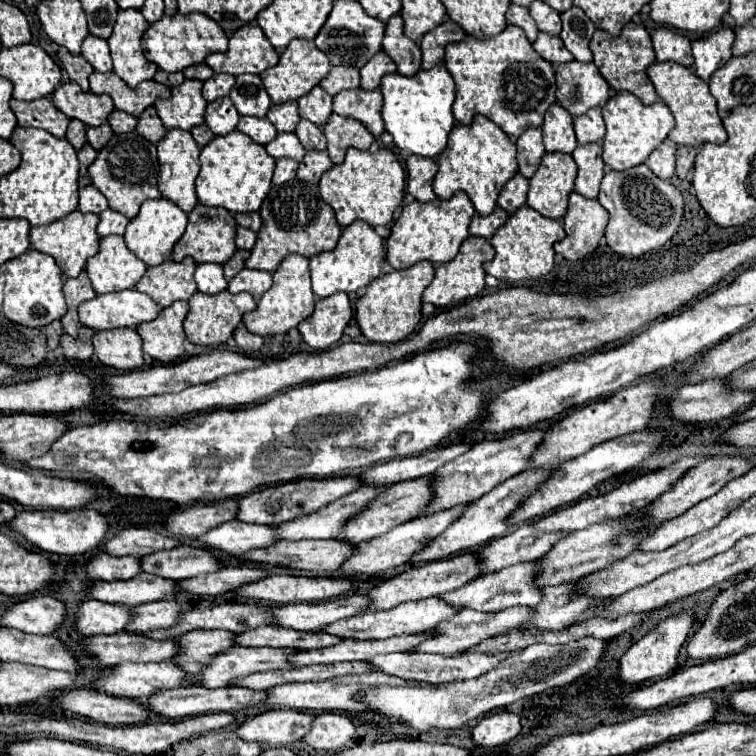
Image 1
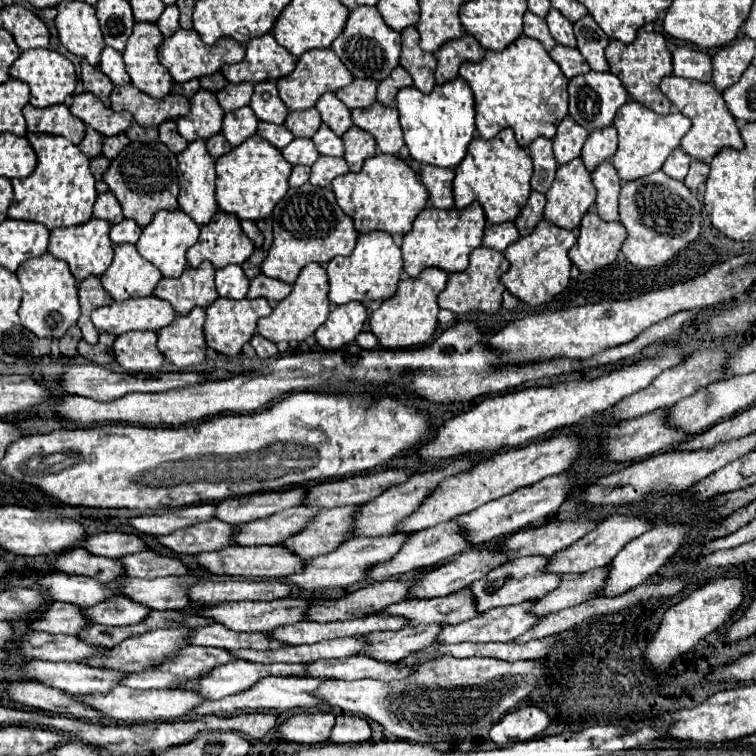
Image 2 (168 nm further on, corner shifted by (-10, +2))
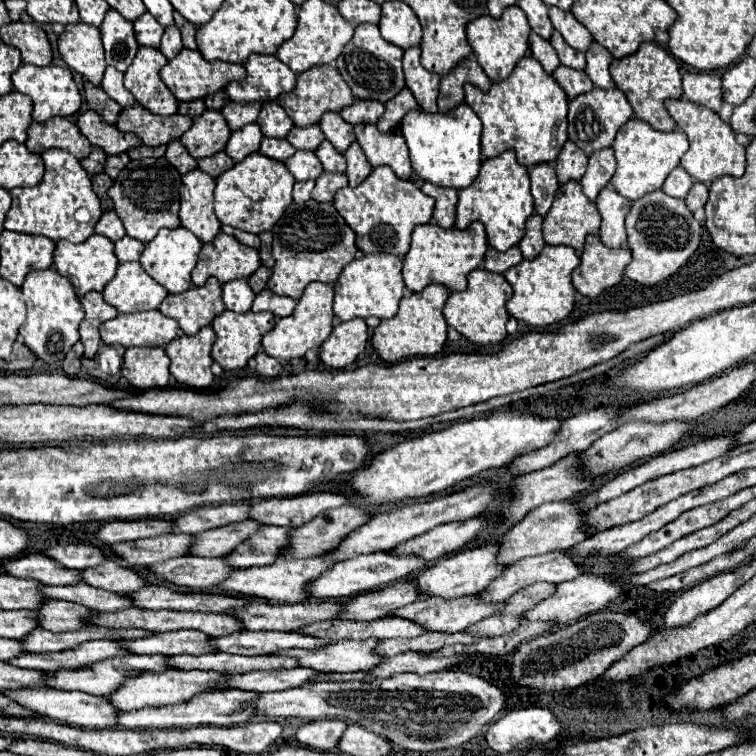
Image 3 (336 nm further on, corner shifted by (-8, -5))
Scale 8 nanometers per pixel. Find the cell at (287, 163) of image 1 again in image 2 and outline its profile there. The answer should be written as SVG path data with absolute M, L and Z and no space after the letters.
M294 165L292 167L292 175L290 175L290 187L300 187L308 181L310 177L310 167L306 165Z

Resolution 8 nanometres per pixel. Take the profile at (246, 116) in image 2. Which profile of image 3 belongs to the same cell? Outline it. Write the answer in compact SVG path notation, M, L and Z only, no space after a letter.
M246 124L238 132L232 132L232 136L226 144L226 154L234 162L242 162L246 156L258 152L260 142L262 142L262 132L260 132L258 124Z

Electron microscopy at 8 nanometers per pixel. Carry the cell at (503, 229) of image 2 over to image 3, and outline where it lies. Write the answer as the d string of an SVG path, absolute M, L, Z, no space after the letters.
M518 246L510 248L506 252L496 252L494 248L488 248L484 268L490 270L490 272L494 272L494 274L504 274L514 264L520 264L520 262L522 262L522 252L520 252Z

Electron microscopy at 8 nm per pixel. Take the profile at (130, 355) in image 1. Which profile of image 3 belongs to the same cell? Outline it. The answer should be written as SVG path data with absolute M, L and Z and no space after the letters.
M128 348L124 354L122 376L138 390L166 388L170 372L164 348Z

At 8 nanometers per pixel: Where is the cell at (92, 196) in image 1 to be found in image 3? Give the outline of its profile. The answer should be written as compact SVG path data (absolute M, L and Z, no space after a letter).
M114 210L102 214L100 222L96 224L96 234L106 236L106 238L110 238L112 242L116 242L116 240L120 240L120 238L126 236L124 226L122 226L122 220L118 218L118 214L116 214Z

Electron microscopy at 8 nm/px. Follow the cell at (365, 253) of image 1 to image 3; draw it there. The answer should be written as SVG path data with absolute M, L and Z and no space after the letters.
M364 254L352 260L334 282L334 314L340 322L352 318L370 318L376 316L380 320L392 318L398 312L398 302L404 296L404 280L400 258L394 254Z

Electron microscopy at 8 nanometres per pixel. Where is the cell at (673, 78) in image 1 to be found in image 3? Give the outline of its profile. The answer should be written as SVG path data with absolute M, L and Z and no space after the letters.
M684 98L680 100L666 100L666 110L676 122L676 126L688 136L690 148L682 156L680 166L696 180L702 184L710 184L712 180L720 176L734 176L740 178L746 168L746 158L744 158L744 146L736 142L734 130L720 120L718 114L714 114L708 108L702 108L698 104L692 104Z

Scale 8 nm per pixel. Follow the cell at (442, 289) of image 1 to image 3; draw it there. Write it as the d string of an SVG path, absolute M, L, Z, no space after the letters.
M484 268L474 270L468 276L468 290L466 292L452 292L446 306L444 306L444 316L450 328L466 336L470 342L480 344L480 346L490 346L490 344L500 344L506 340L506 322L510 318L506 310L506 302L512 296L512 288L506 282L504 276L486 272Z

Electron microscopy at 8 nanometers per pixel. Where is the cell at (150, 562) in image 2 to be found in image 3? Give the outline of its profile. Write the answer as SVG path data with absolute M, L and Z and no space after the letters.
M108 558L106 564L98 564L94 568L84 568L82 582L90 584L94 588L114 592L114 594L128 594L128 592L134 592L134 590L146 586L146 582L134 570L118 566L118 562L114 558Z

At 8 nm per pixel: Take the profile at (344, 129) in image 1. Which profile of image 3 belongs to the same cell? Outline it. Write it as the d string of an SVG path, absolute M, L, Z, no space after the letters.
M354 142L354 144L344 152L344 156L346 156L346 164L348 164L346 176L348 176L350 186L354 188L354 186L358 186L362 180L366 180L366 176L372 172L372 166L368 164L368 160L366 160L366 156L364 156L364 152L362 152L362 148L360 148L358 142Z

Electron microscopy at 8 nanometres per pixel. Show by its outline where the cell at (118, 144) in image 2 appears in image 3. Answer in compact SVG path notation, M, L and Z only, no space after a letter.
M120 154L120 156L108 156L108 160L106 160L106 168L104 168L104 172L114 180L116 176L118 176L118 172L126 166L130 162L130 158L128 158L128 154Z

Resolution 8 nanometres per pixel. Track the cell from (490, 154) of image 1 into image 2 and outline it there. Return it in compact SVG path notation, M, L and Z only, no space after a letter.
M502 129L494 139L472 139L468 145L468 157L460 161L454 177L454 205L458 209L478 201L486 213L488 223L514 221L530 195L532 159L524 147L518 145L512 129Z

